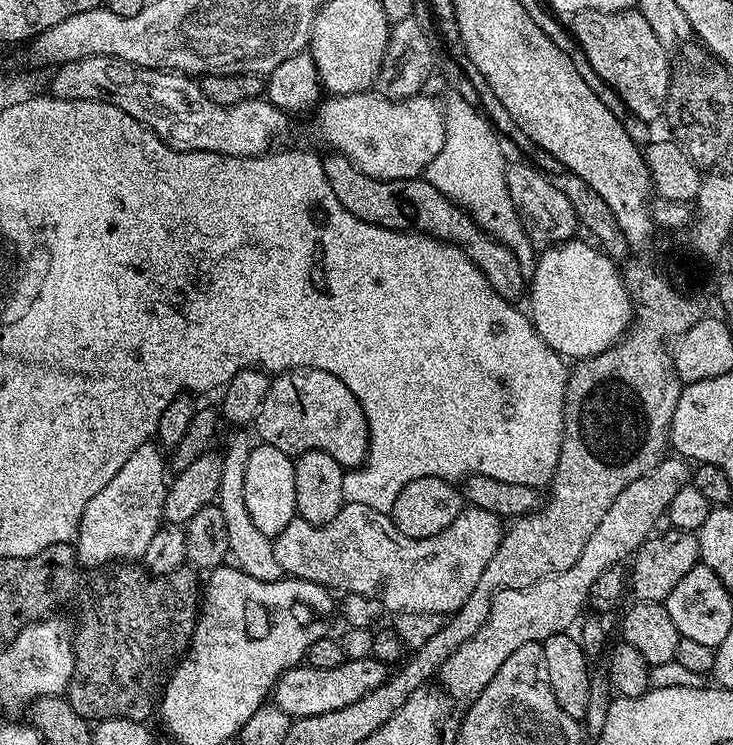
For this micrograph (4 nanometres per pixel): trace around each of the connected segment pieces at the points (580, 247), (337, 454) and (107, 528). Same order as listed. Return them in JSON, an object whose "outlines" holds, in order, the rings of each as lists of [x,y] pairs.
{"outlines":[[[[573,238],[543,249],[535,261],[530,277],[530,319],[536,332],[559,356],[573,356],[573,361],[576,362],[602,354],[606,349],[619,344],[634,320],[634,301],[628,294],[628,286],[617,261],[612,260],[595,243],[589,243],[583,244],[580,238]]],[[[302,368],[279,373],[268,385],[255,428],[263,443],[293,458],[306,451],[325,451],[344,470],[359,468],[368,459],[368,423],[362,406],[346,384],[326,370]]],[[[155,443],[138,446],[138,450],[122,462],[122,470],[118,470],[118,474],[90,498],[74,537],[81,565],[103,567],[117,562],[136,562],[146,554],[150,538],[154,538],[164,520],[164,503],[170,487],[166,476],[164,480],[164,464],[166,468],[165,453]]]]}

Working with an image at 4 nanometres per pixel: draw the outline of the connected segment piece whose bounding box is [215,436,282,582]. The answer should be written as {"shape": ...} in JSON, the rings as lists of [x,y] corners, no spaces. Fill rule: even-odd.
{"shape":[[[232,436],[228,440],[228,449],[222,452],[222,482],[218,482],[218,494],[215,503],[222,510],[223,521],[226,522],[226,531],[229,535],[229,548],[231,559],[235,567],[242,569],[250,578],[258,578],[262,582],[281,579],[282,573],[278,562],[274,558],[272,549],[273,537],[262,534],[254,521],[250,519],[250,510],[246,510],[246,462],[252,453],[253,445],[248,444],[244,436]]]}

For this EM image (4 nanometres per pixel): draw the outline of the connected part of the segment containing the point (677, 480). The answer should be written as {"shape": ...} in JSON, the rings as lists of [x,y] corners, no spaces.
{"shape":[[[675,455],[660,460],[650,474],[642,474],[638,482],[630,482],[618,498],[614,498],[614,506],[606,510],[602,522],[598,522],[598,530],[590,534],[582,554],[578,554],[578,562],[570,566],[570,570],[560,572],[556,576],[547,576],[534,586],[518,590],[502,590],[494,598],[490,606],[490,618],[486,618],[486,626],[474,634],[446,662],[438,673],[439,687],[453,701],[461,700],[464,706],[472,703],[490,686],[490,678],[498,674],[502,662],[514,650],[522,650],[527,644],[539,644],[559,632],[568,632],[571,624],[581,619],[580,611],[589,603],[594,582],[598,582],[598,574],[607,568],[623,565],[640,548],[640,545],[653,535],[656,519],[667,513],[670,502],[674,502],[674,494],[682,490],[690,482],[689,461]]]}

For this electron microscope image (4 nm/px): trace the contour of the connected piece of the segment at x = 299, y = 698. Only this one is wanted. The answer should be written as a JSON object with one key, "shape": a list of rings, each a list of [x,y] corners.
{"shape":[[[371,656],[361,660],[345,659],[343,664],[334,666],[330,670],[297,666],[284,672],[276,680],[274,704],[291,718],[330,714],[330,710],[342,710],[342,706],[350,706],[350,702],[358,702],[358,698],[366,698],[366,694],[378,690],[378,686],[382,686],[389,675],[389,665],[373,660]]]}

